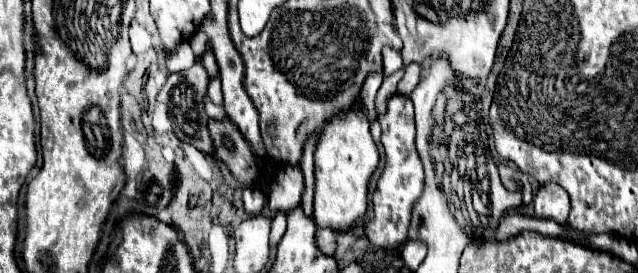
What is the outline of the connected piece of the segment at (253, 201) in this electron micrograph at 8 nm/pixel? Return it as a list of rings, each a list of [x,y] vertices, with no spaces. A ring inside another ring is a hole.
[[[247,187],[243,191],[243,205],[245,205],[245,213],[251,217],[257,217],[263,213],[265,209],[265,193],[261,189],[255,187]]]

